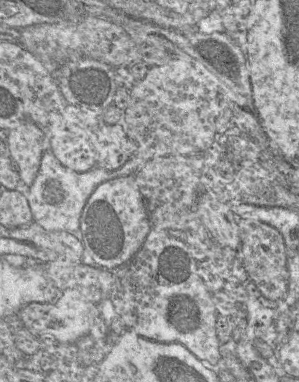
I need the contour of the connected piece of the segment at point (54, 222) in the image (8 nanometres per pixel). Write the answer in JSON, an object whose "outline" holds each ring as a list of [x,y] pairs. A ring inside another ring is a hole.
{"outline":[[[47,149],[43,153],[38,174],[33,183],[29,186],[27,194],[25,194],[31,209],[33,221],[38,223],[47,231],[67,231],[73,233],[80,230],[80,218],[82,211],[96,187],[107,180],[117,178],[127,173],[134,173],[135,177],[136,171],[137,162],[131,157],[122,167],[117,170],[94,168],[86,172],[76,172],[63,166],[55,157],[53,152],[50,149]]]}

